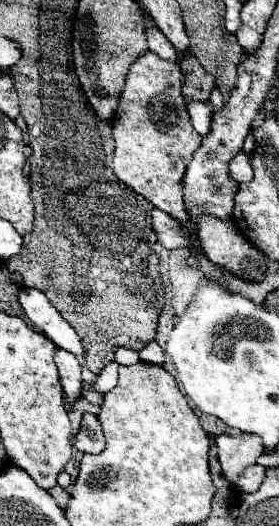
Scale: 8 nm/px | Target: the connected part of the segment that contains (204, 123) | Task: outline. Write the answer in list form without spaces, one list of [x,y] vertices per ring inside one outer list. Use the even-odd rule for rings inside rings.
[[[192,101],[192,103],[188,103],[188,113],[190,113],[194,129],[200,135],[208,135],[210,133],[210,123],[212,123],[210,105],[208,103],[200,103],[200,101]]]

